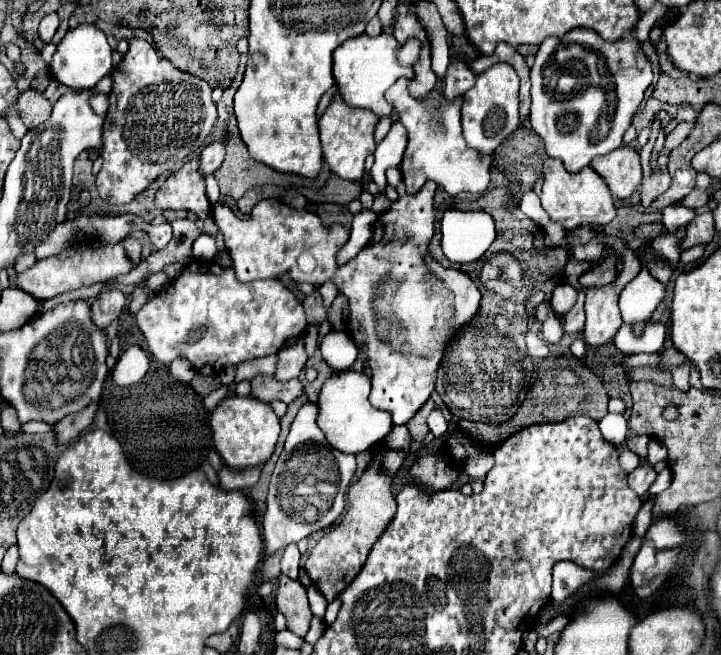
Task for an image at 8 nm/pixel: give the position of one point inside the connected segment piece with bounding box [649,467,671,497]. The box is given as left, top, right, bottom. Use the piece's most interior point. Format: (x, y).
(663, 480)

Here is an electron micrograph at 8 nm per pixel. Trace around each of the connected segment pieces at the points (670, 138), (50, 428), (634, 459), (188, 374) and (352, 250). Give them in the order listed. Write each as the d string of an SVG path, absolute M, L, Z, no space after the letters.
M679 123L667 137L665 137L665 147L667 149L675 149L677 145L681 145L681 141L687 137L687 133L693 129L693 125L691 123Z
M25 423L21 429L27 433L55 433L55 425L51 423Z
M629 449L621 451L621 467L623 467L627 473L631 473L633 469L637 469L639 465L641 465L641 459L639 459L633 451L629 451Z
M177 359L171 363L171 375L181 381L191 381L195 374L196 370L193 369L193 365L189 365L189 361L185 361L185 359Z
M363 209L359 215L353 217L351 235L345 247L341 247L341 251L337 253L337 265L345 265L351 261L351 257L357 257L357 253L369 243L375 221L377 221L377 215L371 209Z

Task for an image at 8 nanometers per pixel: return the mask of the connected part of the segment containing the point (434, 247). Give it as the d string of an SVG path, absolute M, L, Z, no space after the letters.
M433 237L431 239L431 243L429 243L429 255L433 257L433 259L437 259L443 267L447 267L447 269L451 269L451 267L455 267L445 255L443 255L443 251L441 251L441 241L439 241L439 237Z

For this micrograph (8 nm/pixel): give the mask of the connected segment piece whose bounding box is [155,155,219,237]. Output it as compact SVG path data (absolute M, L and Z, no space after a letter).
M195 155L179 171L169 175L169 179L157 189L155 205L159 209L193 211L205 223L205 233L217 237L219 229L213 221L211 203L205 195L205 183L199 171L199 159L201 157Z

